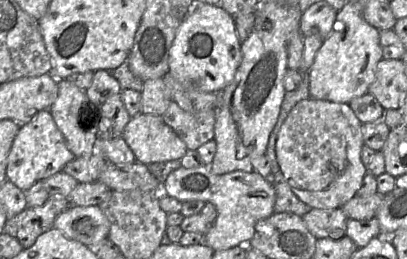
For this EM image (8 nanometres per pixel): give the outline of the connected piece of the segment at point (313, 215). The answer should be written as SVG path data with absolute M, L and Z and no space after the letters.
M312 208L302 216L308 230L317 239L339 239L346 235L348 217L341 208Z

